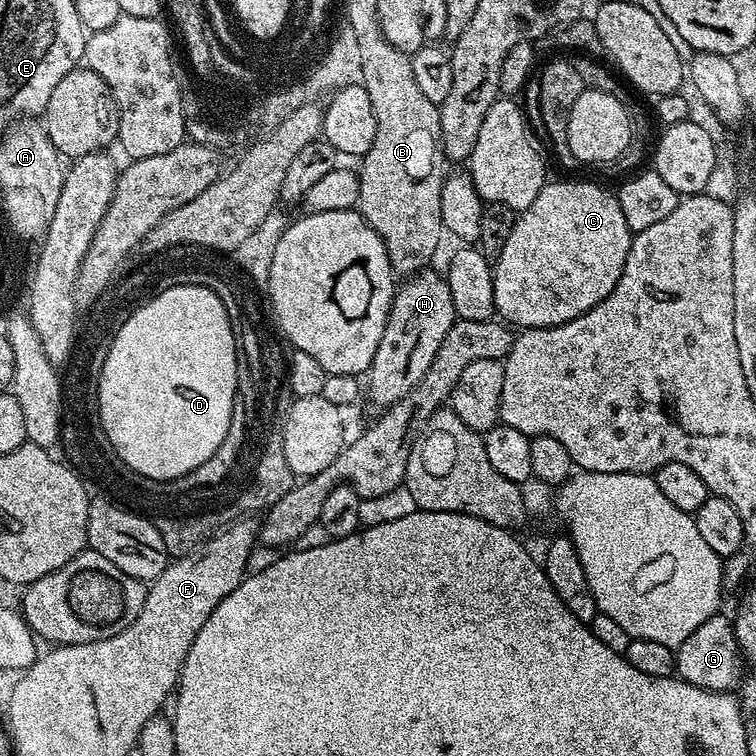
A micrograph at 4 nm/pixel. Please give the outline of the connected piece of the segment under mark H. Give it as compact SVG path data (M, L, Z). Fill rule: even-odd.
M425 270L417 272L415 276L407 277L407 279L401 283L404 284L401 288L399 285L399 287L395 289L392 297L392 308L388 312L388 321L382 330L382 342L378 342L378 350L374 350L374 358L370 362L366 373L366 379L368 379L368 384L366 380L366 396L369 396L369 398L377 404L377 409L383 410L389 408L392 404L397 404L407 392L414 390L414 386L418 386L418 382L422 382L422 374L426 374L426 370L430 370L430 362L434 362L434 354L438 354L438 346L442 346L442 338L446 338L446 330L450 330L450 326L456 323L458 319L456 311L454 310L454 302L450 298L450 286L448 285L447 279L445 279L441 273L439 276L438 273L432 271L433 270Z

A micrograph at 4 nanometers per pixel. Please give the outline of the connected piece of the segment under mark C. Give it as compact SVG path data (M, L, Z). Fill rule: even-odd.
M556 180L553 184L552 181L545 183L538 198L534 198L534 202L530 202L530 206L517 215L514 230L510 230L510 238L506 238L506 246L502 246L502 254L494 261L492 277L494 278L494 302L497 313L509 325L520 324L521 329L558 326L586 314L586 310L598 306L598 302L602 302L602 298L610 295L618 278L622 278L622 266L626 266L626 254L630 254L633 235L634 233L626 226L626 217L622 215L619 199L613 193L611 196L606 189L599 188L596 184L583 184L580 180Z

